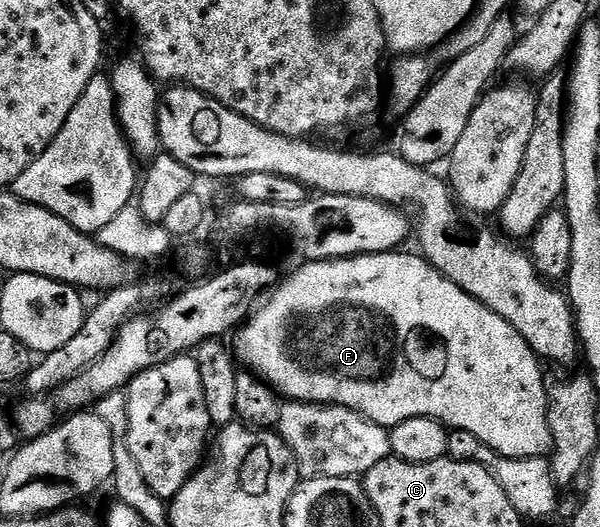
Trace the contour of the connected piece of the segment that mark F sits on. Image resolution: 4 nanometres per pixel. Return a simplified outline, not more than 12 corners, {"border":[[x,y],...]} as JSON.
{"border":[[404,251],[301,263],[234,355],[298,404],[552,450],[542,364]]}

